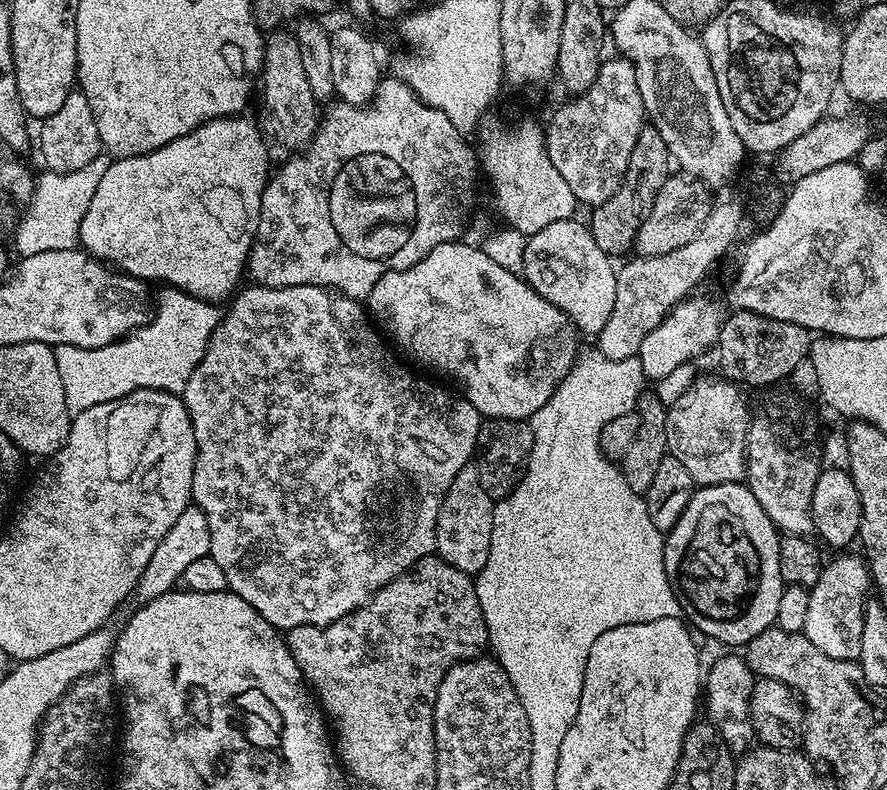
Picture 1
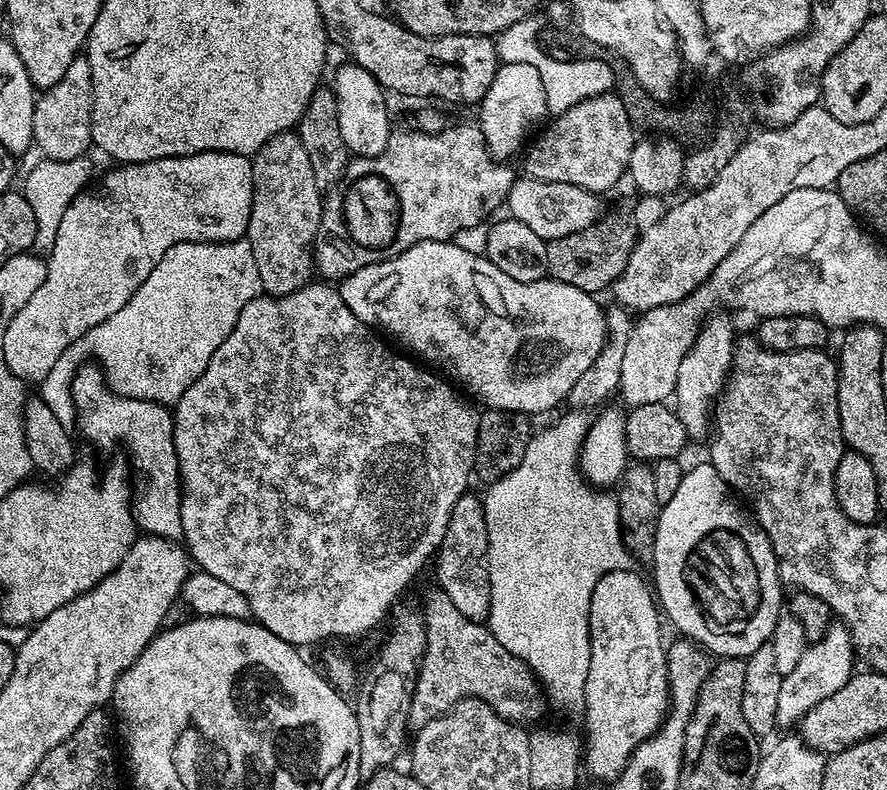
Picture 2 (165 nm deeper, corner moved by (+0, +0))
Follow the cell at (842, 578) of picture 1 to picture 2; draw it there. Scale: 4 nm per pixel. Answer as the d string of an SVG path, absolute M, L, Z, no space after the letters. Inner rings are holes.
M839 622L829 623L826 634L820 640L813 640L802 654L798 666L790 670L790 674L782 676L782 686L778 689L778 712L776 723L782 729L795 725L801 717L805 716L822 698L830 698L830 694L842 690L846 682L854 675L852 668L854 645L851 631L845 624Z

